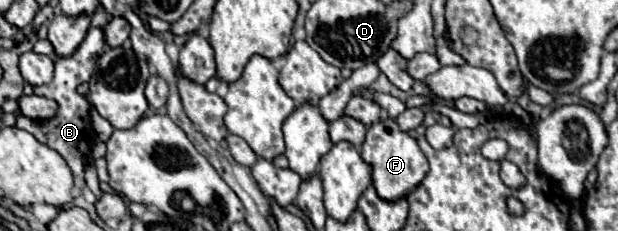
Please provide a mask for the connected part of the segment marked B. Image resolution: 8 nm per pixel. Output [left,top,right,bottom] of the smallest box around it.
[16,27,104,189]

